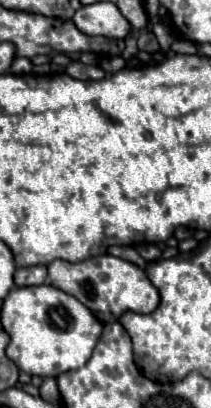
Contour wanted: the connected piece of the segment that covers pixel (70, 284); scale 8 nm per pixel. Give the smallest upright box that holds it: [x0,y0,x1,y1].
[47,254,159,324]

